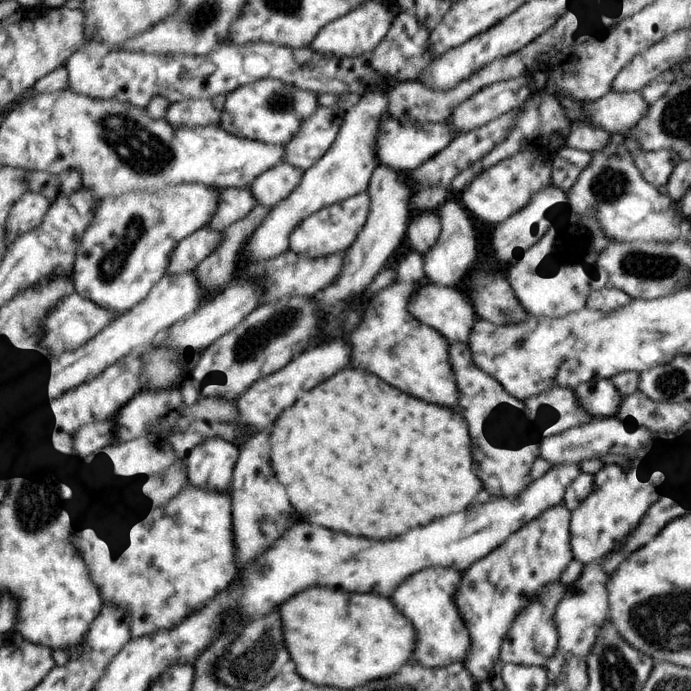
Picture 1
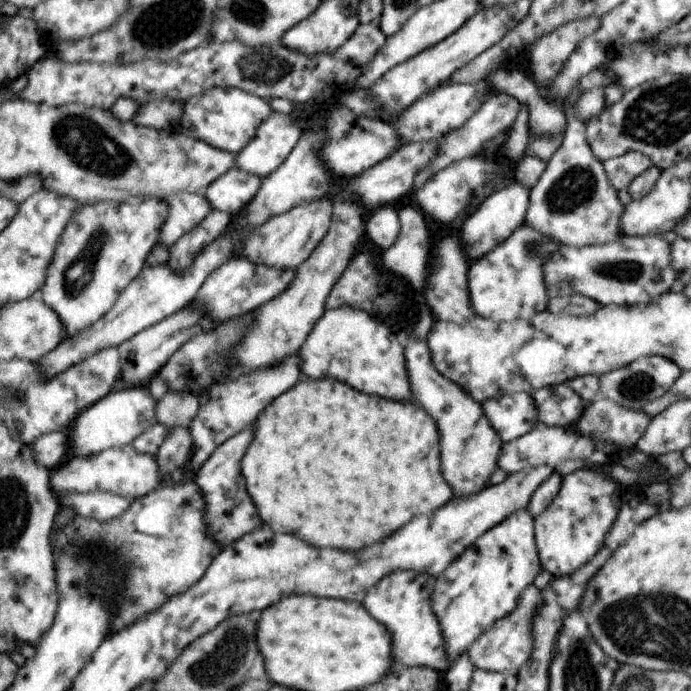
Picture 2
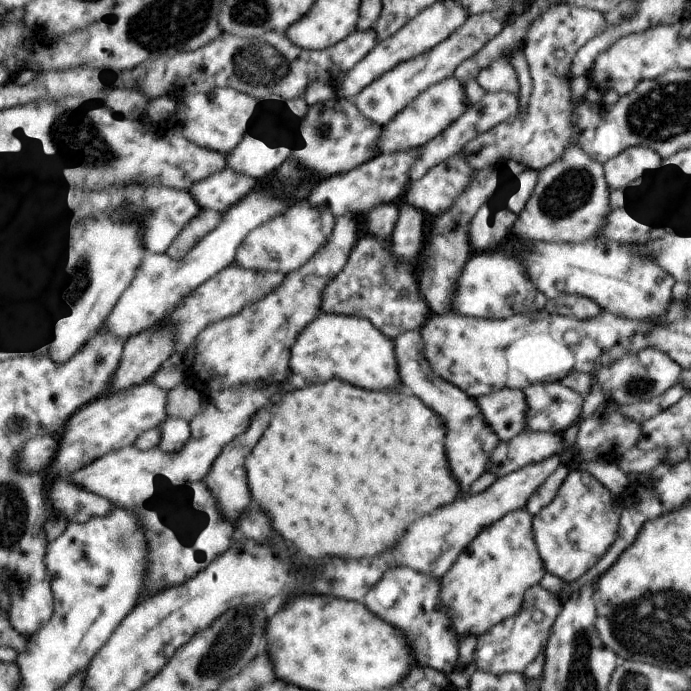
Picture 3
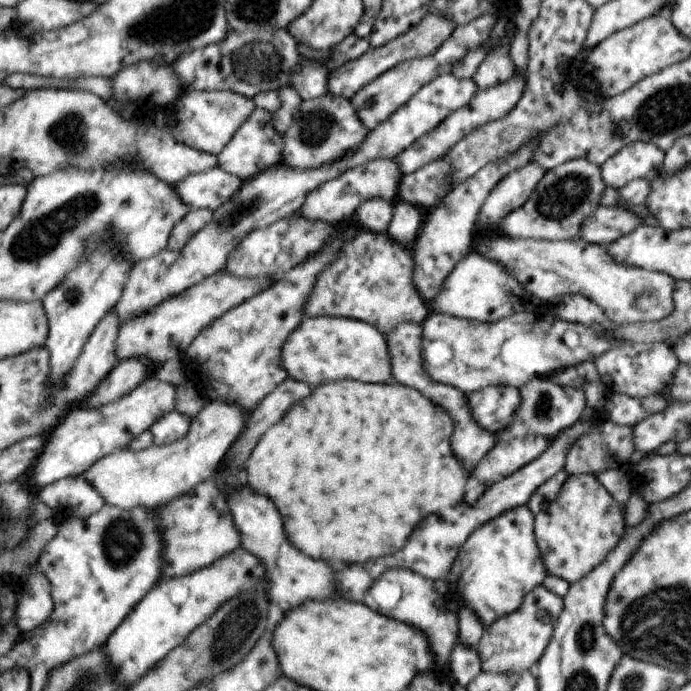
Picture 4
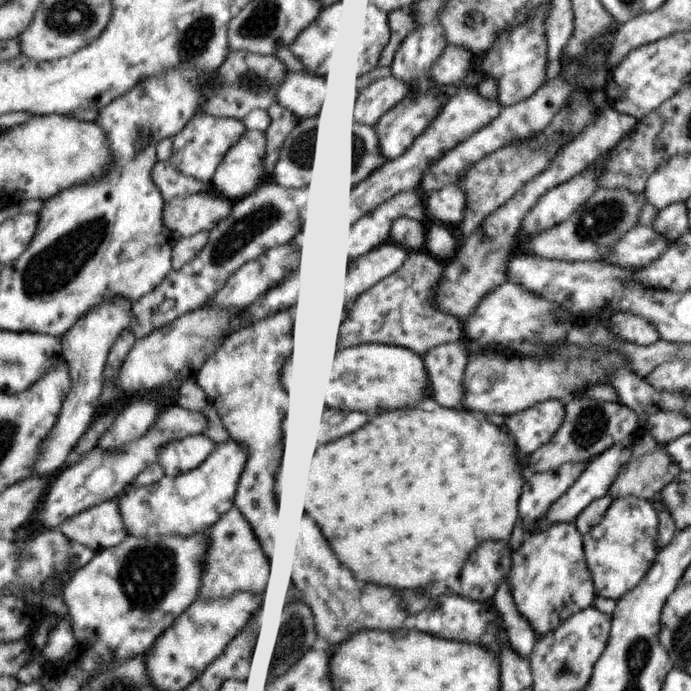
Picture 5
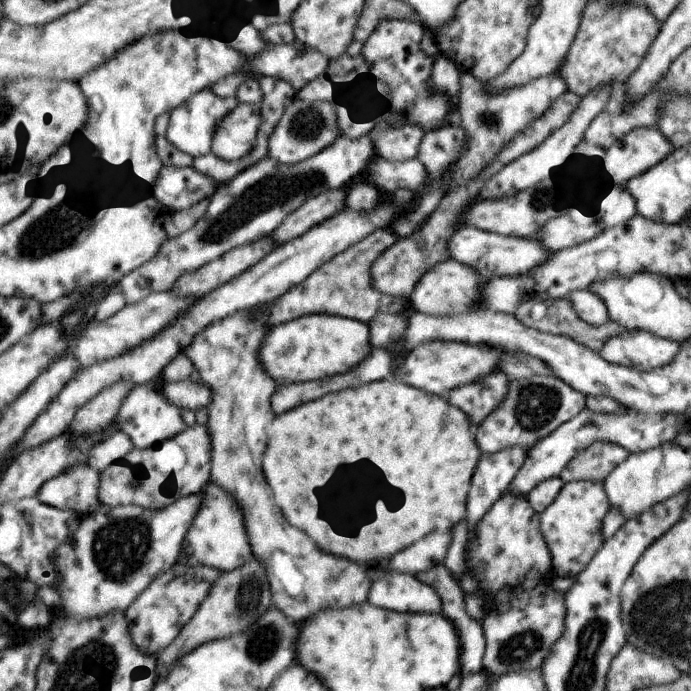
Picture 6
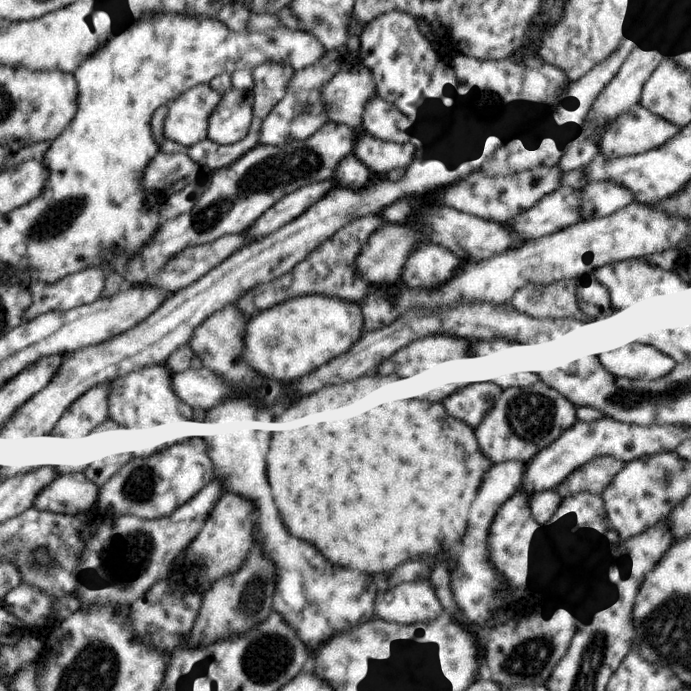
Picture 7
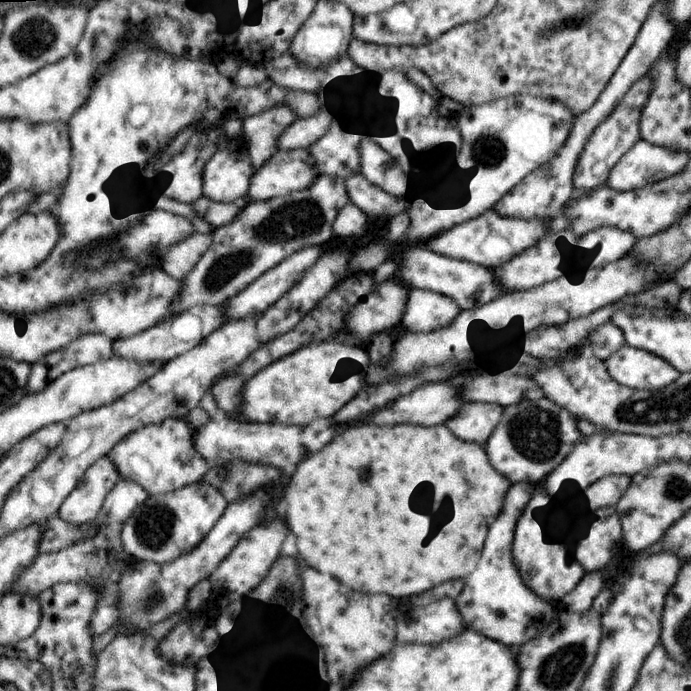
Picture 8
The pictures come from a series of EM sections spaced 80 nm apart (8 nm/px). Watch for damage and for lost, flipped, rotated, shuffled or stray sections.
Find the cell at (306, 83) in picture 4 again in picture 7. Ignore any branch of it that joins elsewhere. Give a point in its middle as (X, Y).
(94, 206)

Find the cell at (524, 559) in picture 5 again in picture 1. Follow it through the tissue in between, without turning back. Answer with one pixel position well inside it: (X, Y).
(488, 596)

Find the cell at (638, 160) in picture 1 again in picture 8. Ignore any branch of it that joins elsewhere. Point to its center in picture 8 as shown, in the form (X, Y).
(645, 164)

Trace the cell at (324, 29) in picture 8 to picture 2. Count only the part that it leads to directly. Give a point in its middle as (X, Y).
(334, 23)

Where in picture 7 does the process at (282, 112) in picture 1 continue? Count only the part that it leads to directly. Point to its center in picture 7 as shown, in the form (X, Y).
(187, 120)

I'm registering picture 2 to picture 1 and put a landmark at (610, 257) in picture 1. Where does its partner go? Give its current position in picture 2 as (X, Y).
(574, 262)

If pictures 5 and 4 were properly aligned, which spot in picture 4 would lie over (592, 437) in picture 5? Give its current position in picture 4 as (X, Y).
(545, 416)

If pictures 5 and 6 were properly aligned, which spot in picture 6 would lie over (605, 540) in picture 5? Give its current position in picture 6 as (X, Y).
(559, 520)

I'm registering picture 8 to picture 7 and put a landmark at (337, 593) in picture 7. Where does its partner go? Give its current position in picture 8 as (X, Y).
(357, 619)

